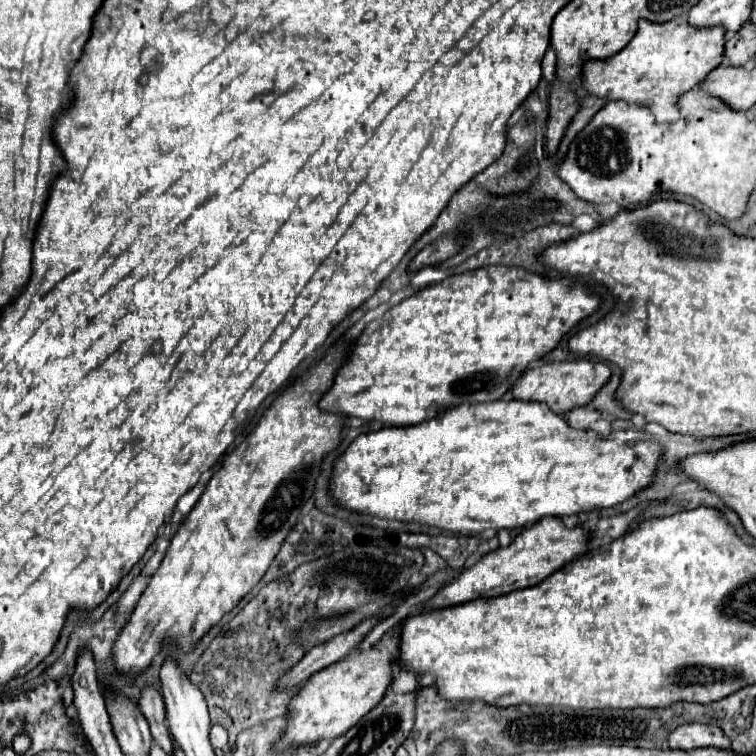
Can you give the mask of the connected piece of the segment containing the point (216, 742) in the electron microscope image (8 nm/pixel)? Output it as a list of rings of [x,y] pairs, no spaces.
[[[211,726],[211,744],[214,749],[223,749],[227,745],[228,734],[221,726]]]

